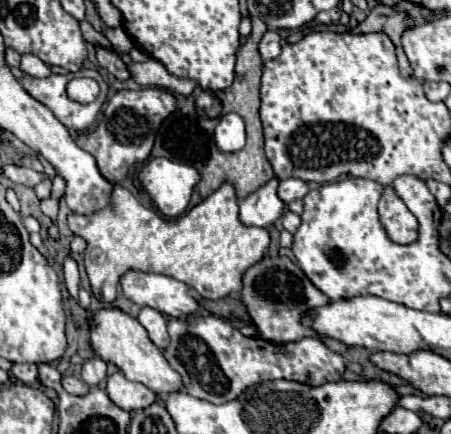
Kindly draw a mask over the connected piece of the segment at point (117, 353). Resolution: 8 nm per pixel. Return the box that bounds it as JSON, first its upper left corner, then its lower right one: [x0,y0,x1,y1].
[90,309,184,395]

